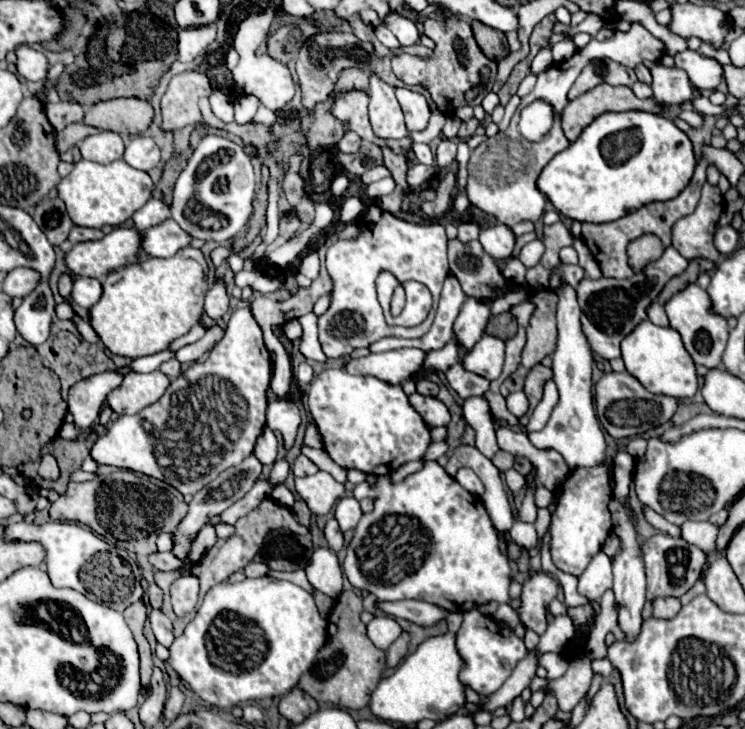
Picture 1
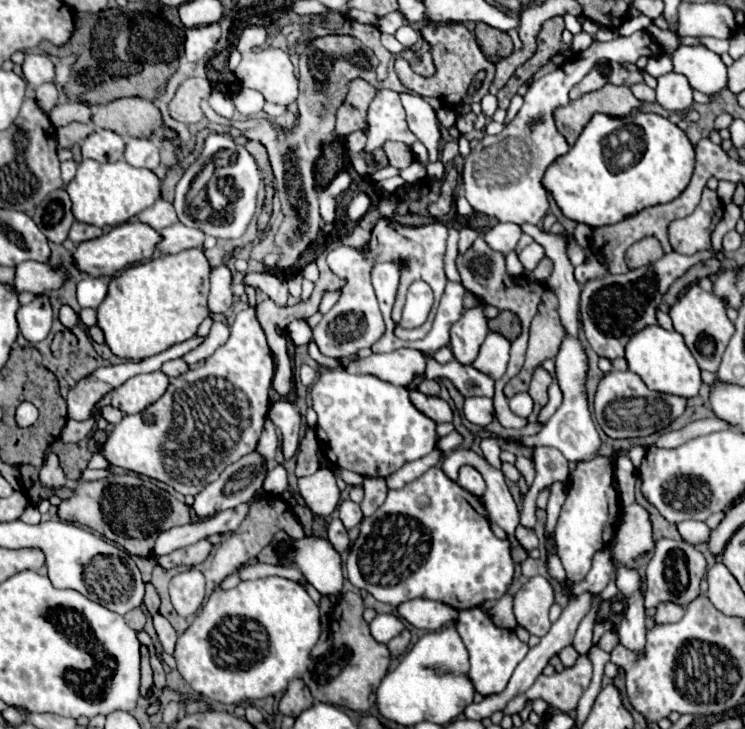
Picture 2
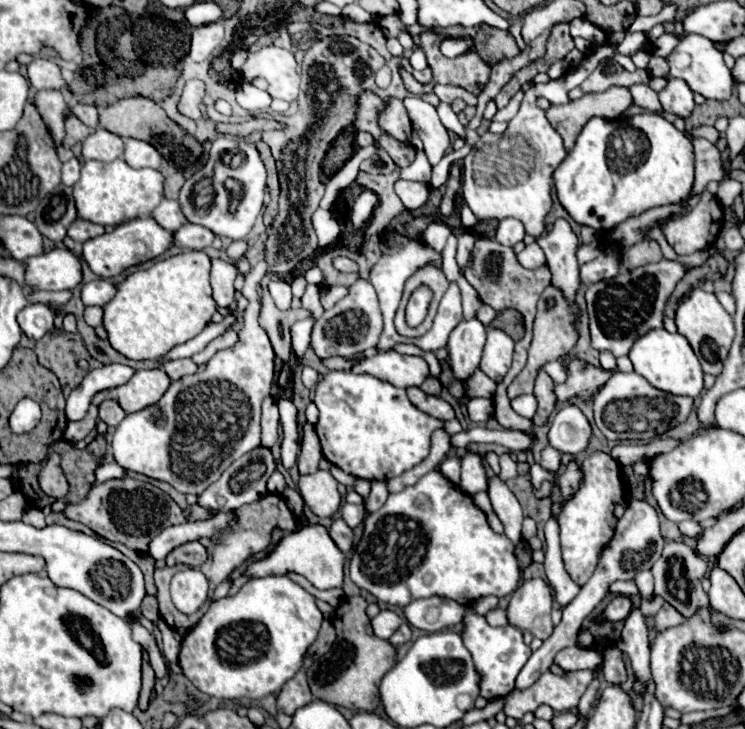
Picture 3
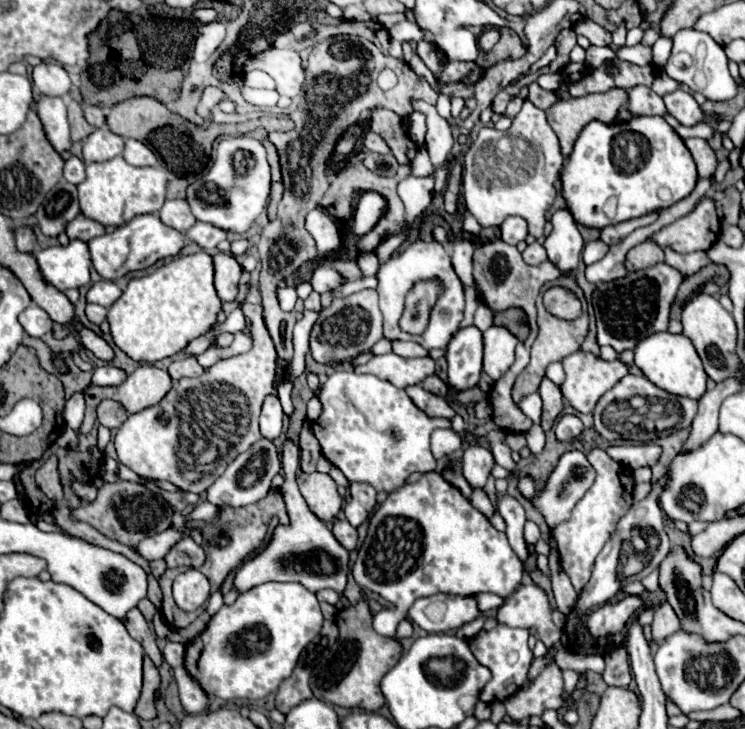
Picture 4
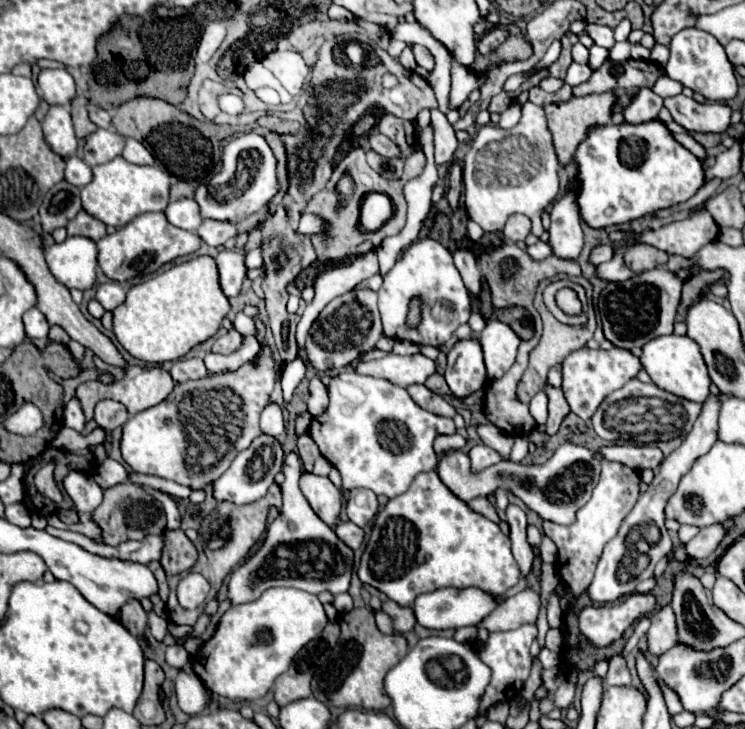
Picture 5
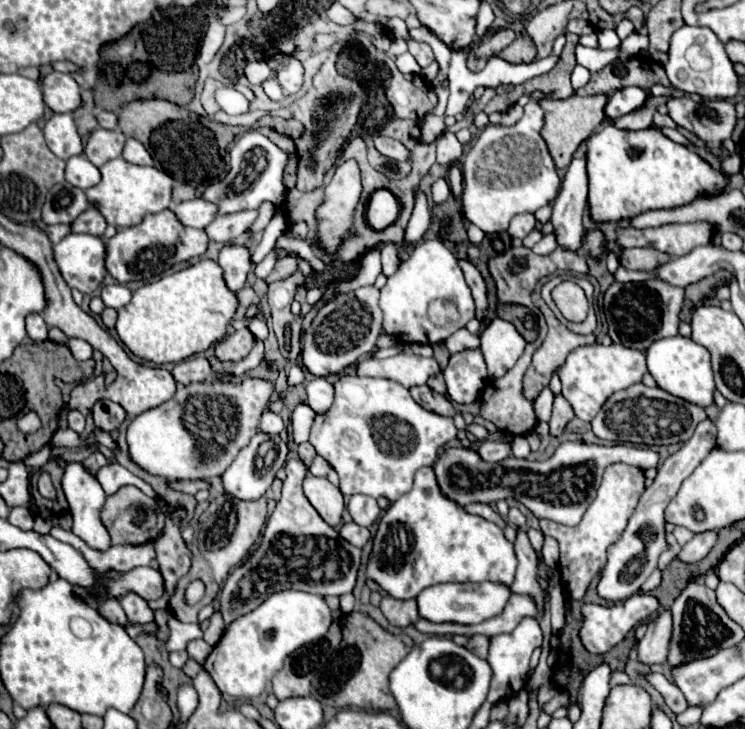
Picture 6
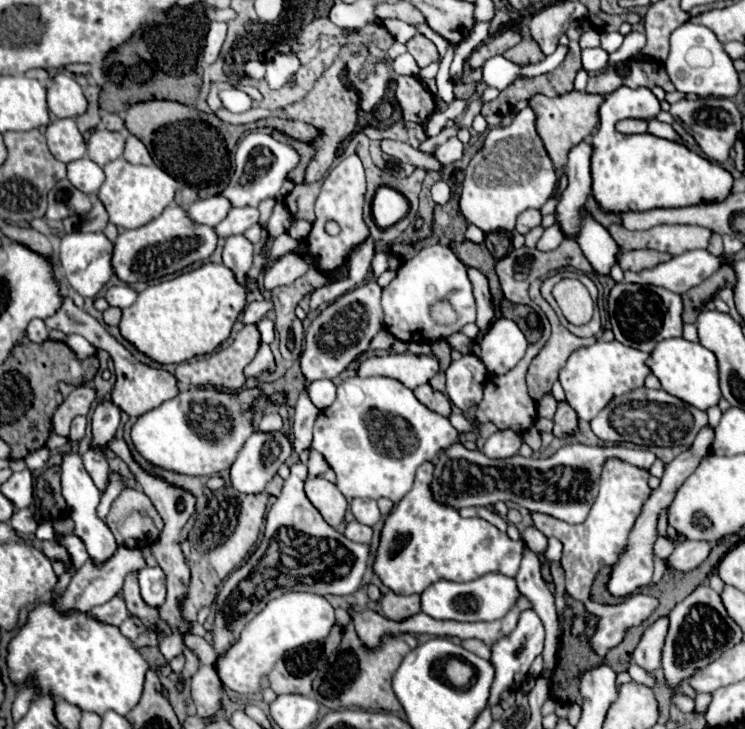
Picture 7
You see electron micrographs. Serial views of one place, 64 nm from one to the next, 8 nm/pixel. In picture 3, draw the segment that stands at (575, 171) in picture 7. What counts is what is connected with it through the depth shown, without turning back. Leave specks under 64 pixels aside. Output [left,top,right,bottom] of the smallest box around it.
[536,218,580,300]

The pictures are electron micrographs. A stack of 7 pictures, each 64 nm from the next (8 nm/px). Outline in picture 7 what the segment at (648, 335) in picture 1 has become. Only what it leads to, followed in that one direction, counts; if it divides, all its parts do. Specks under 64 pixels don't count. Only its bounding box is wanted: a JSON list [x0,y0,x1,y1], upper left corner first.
[648,338,722,410]

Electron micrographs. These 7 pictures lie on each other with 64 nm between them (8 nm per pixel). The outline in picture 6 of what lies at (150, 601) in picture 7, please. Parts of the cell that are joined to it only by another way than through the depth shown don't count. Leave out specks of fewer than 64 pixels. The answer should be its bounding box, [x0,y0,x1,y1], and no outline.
[110,566,164,600]

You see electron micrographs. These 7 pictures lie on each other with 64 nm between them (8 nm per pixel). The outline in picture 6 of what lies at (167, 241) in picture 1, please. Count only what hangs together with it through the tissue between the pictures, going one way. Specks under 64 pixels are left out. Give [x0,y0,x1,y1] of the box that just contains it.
[206,210,258,242]

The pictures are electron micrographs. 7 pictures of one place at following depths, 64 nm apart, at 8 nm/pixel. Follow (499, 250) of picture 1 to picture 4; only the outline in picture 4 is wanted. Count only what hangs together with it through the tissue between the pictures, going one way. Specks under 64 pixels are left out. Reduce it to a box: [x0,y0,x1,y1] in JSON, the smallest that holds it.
[500,216,528,246]

